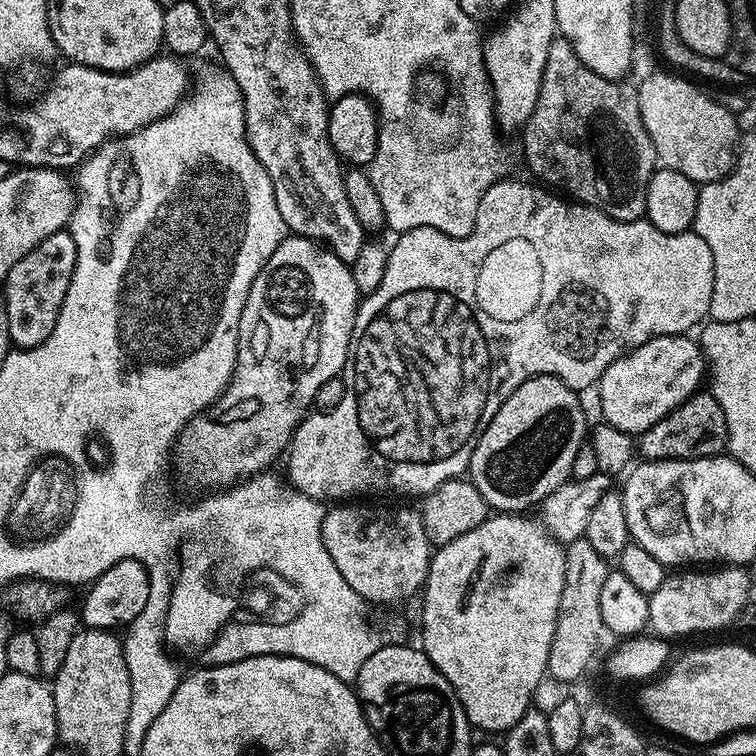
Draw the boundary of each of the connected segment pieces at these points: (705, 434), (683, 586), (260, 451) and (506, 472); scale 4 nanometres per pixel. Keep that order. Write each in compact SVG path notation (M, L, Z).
M711 391L695 392L682 406L678 406L666 418L654 422L650 430L638 437L638 452L644 460L693 460L703 456L719 456L728 442L726 415L712 396Z
M720 566L715 570L680 570L677 576L665 575L662 586L648 597L648 623L657 637L692 636L695 632L716 632L735 621L750 599L748 573L740 566Z
M295 234L289 235L280 241L278 250L270 254L266 266L254 278L250 286L250 294L246 298L246 306L242 310L242 318L236 325L236 339L238 340L238 350L236 351L236 369L232 375L231 382L226 386L226 390L220 395L210 407L197 414L185 428L180 431L174 445L174 462L182 468L184 476L188 480L193 480L200 488L207 490L221 490L243 481L249 476L255 476L257 472L263 472L272 466L272 462L279 458L292 442L292 434L296 431L300 421L309 415L310 409L316 403L316 395L322 387L322 382L330 382L330 378L340 376L343 373L346 362L348 361L348 347L352 341L352 331L356 321L356 309L362 297L354 286L354 278L349 265L341 262L333 252L321 246L317 241L307 240L304 236Z
M535 376L522 382L522 386L518 386L506 402L502 402L498 414L490 418L490 426L486 426L478 438L467 470L473 486L480 491L489 509L500 514L520 514L532 510L528 508L535 504L536 507L543 505L544 500L558 490L558 486L568 483L574 458L578 450L585 447L586 433L590 428L584 417L584 408L576 396L579 396L577 389L566 386L557 376Z

